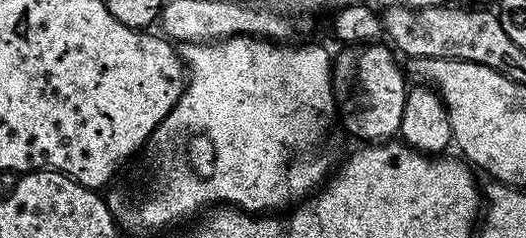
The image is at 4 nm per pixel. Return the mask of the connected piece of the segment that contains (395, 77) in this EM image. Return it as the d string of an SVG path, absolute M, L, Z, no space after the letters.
M361 44L356 48L345 48L331 62L335 106L340 111L339 122L345 125L347 133L362 138L360 141L365 144L380 144L400 131L403 104L407 104L409 95L405 86L407 74L402 63L401 66L397 63L398 55L388 45L377 45Z

